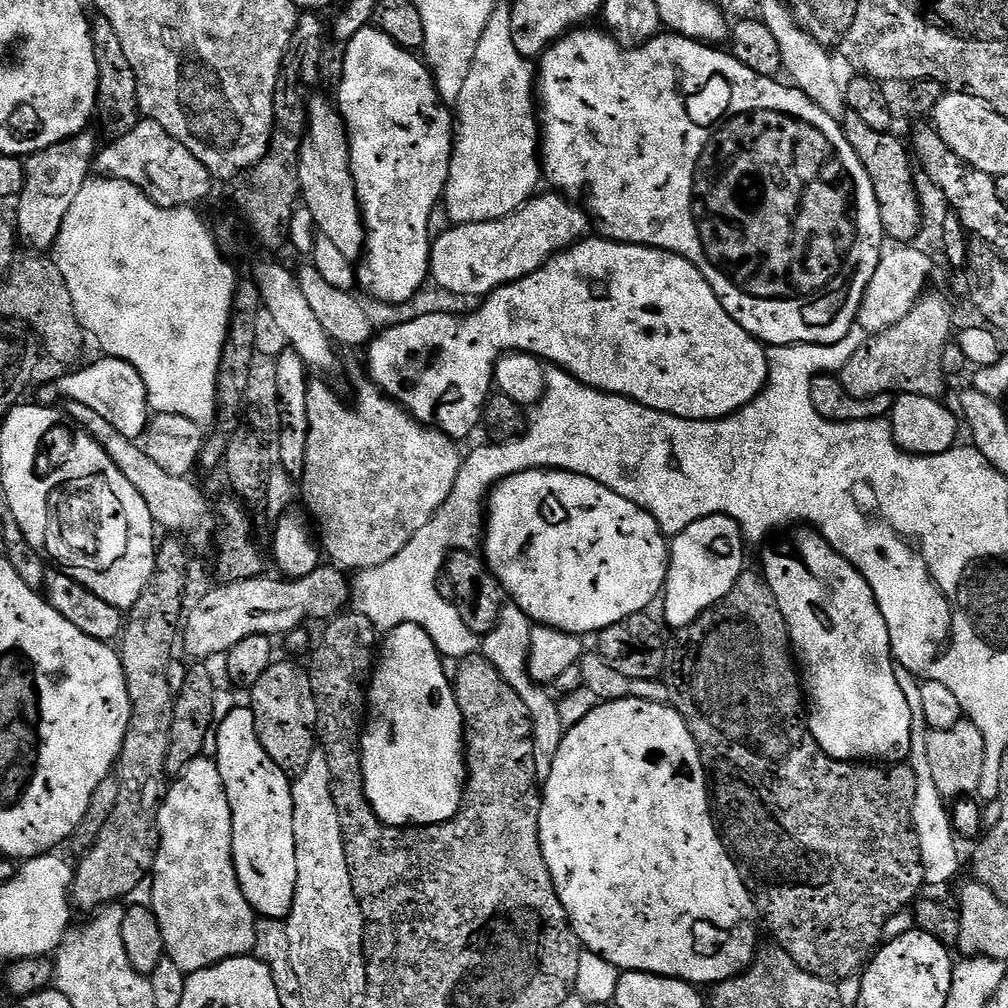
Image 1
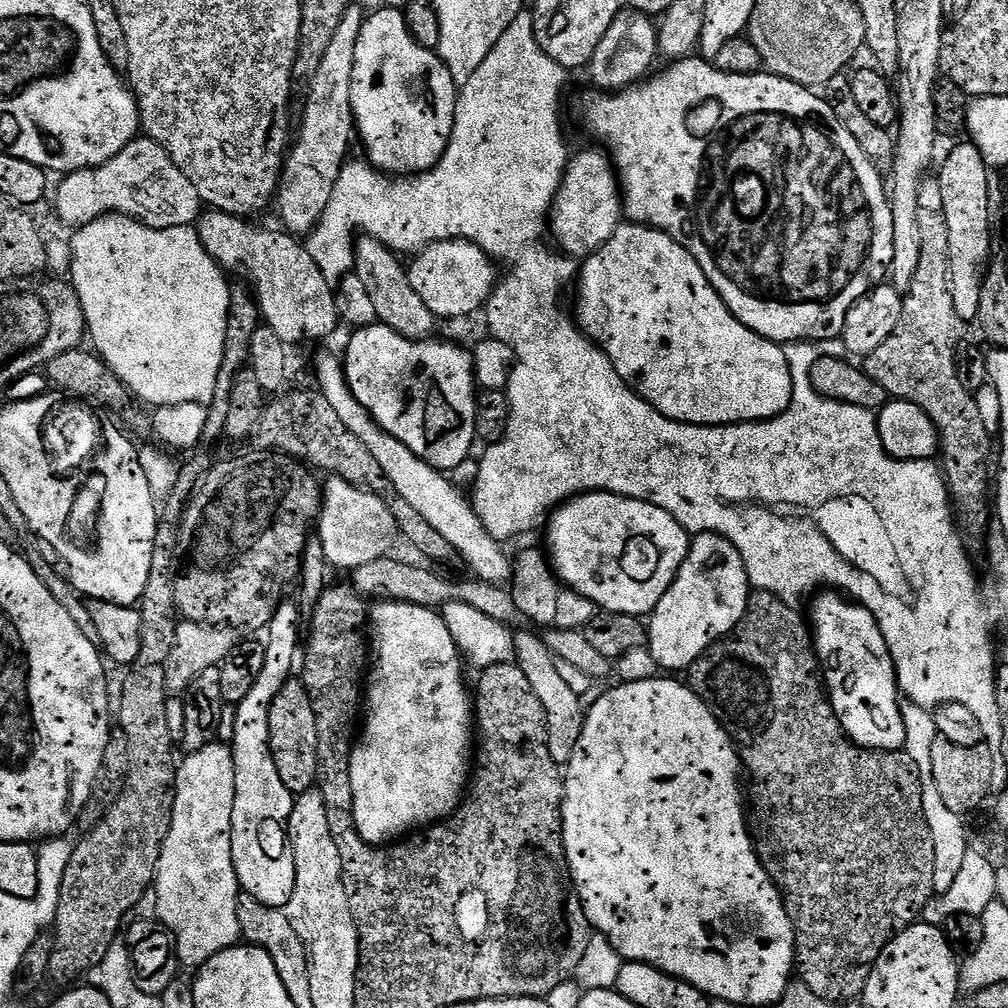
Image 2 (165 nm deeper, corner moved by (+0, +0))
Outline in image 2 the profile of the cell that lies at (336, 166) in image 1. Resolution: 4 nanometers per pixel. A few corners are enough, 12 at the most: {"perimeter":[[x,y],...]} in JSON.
{"perimeter":[[372,236],[356,242],[354,275],[379,323],[427,340],[438,318],[410,286],[401,257]]}

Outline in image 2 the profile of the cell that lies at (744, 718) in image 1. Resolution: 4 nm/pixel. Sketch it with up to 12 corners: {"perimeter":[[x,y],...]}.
{"perimeter":[[753,591],[686,669],[752,779],[799,979],[840,1006],[934,897],[922,778]]}

